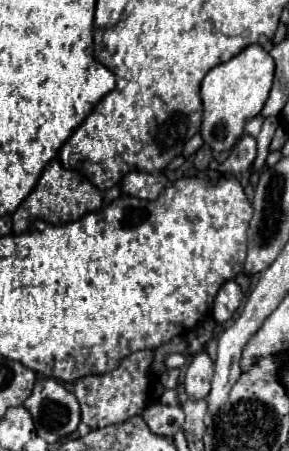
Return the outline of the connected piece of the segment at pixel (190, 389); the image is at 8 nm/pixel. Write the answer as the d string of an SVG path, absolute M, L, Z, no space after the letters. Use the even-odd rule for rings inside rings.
M201 351L191 360L191 364L185 370L183 386L189 398L207 398L209 388L211 388L211 378L213 378L214 362L206 351Z

